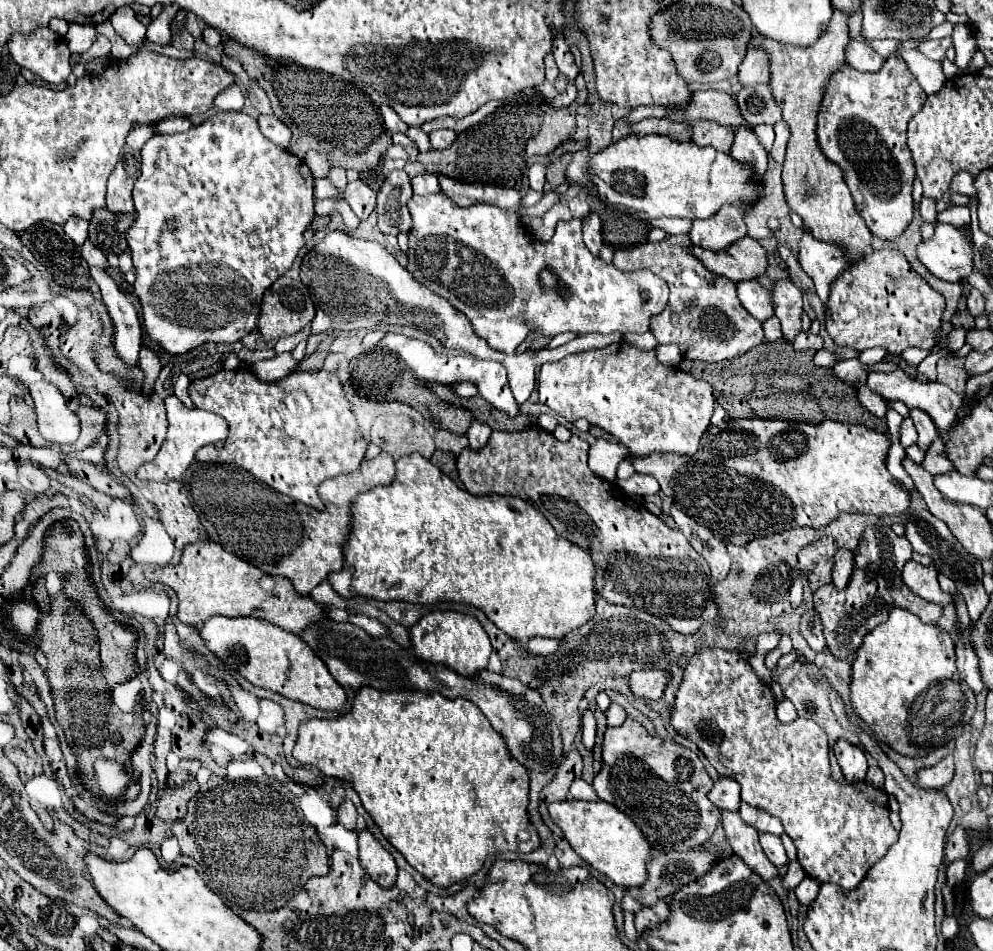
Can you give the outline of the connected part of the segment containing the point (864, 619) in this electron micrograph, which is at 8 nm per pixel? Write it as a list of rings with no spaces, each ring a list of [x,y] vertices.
[[[886,525],[868,527],[860,539],[854,559],[856,559],[856,569],[844,591],[834,589],[834,585],[824,585],[814,593],[814,607],[822,619],[826,643],[834,655],[846,657],[856,653],[858,647],[862,645],[862,639],[874,627],[884,623],[894,607],[908,609],[910,613],[918,615],[924,623],[936,623],[940,619],[942,615],[940,605],[920,599],[902,583],[900,577],[902,567],[906,561],[912,559],[912,545],[906,537],[898,537]]]

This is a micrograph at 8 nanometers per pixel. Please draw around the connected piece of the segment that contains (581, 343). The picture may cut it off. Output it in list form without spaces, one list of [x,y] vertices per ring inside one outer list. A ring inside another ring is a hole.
[[[586,333],[582,337],[576,337],[570,343],[576,343],[576,353],[586,351],[586,349],[596,349],[596,347],[606,347],[610,343],[622,341],[620,333],[610,333],[610,335],[598,335],[598,333]]]

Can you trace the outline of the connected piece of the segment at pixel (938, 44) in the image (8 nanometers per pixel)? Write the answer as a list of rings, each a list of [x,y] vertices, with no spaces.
[[[950,37],[948,39],[922,39],[922,41],[918,41],[918,51],[934,61],[942,61],[948,47],[952,47]]]

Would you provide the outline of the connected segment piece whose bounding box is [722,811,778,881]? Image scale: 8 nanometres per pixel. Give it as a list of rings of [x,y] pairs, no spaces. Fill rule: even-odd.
[[[722,811],[722,823],[732,851],[742,857],[742,861],[746,861],[746,865],[750,865],[754,873],[758,873],[764,881],[778,875],[778,869],[766,859],[758,843],[758,833],[754,833],[754,829],[750,829],[750,825],[746,825],[742,817],[738,817],[738,813]]]

